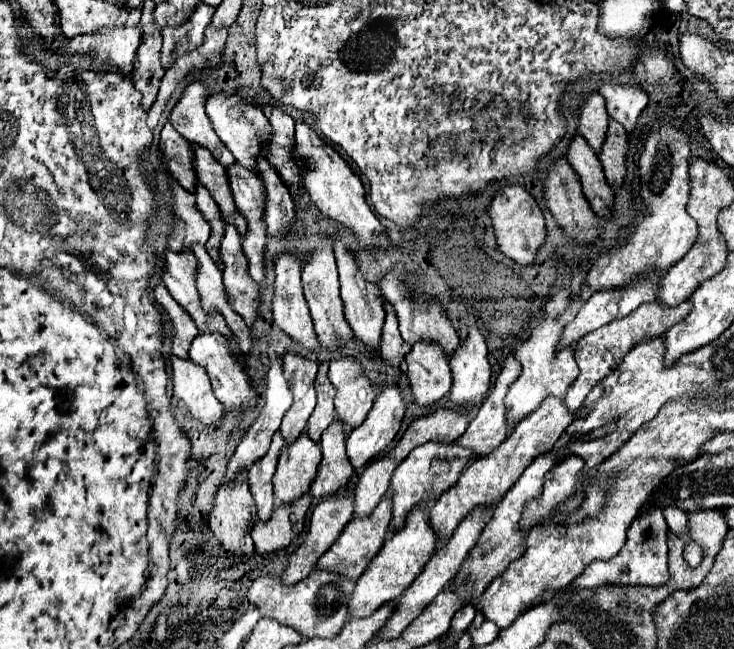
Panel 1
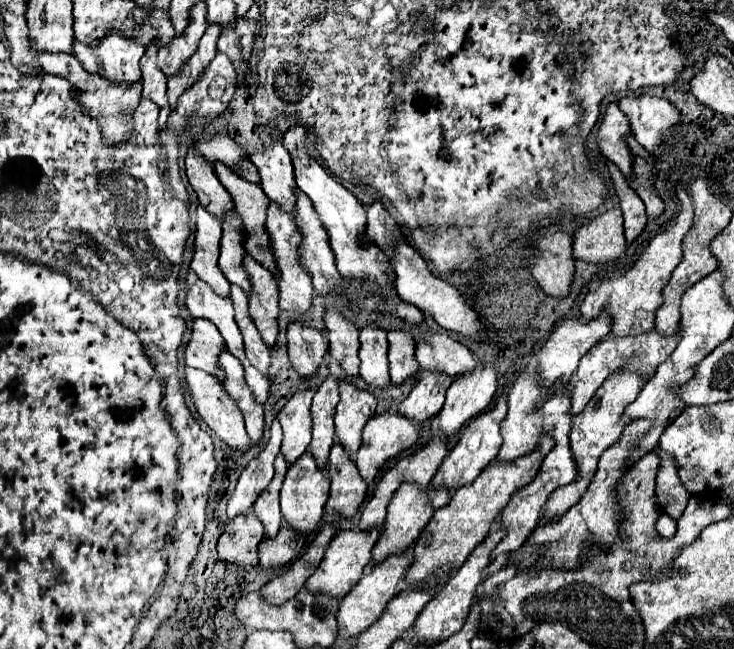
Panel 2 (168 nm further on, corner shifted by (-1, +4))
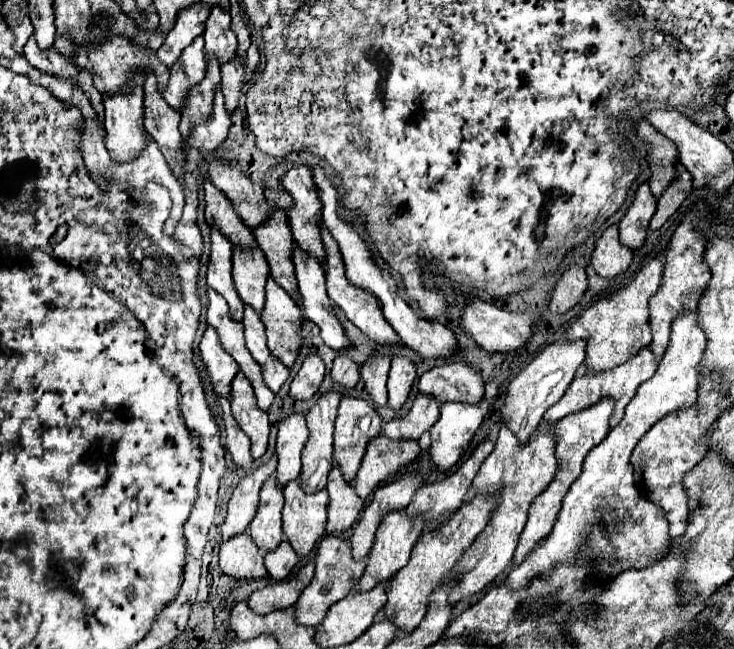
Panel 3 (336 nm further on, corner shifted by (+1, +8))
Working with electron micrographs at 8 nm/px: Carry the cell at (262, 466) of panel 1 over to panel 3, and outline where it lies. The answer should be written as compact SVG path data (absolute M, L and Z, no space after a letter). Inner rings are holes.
M271 476L263 484L257 514L249 524L249 536L265 552L275 550L283 540L281 508L283 508L283 488L275 482L275 476Z

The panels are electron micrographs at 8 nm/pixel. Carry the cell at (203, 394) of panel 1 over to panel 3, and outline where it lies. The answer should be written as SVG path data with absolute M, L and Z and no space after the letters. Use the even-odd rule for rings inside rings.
M217 398L219 402L219 408L221 408L221 420L223 420L223 426L225 426L225 448L229 450L229 454L233 456L233 462L241 468L249 468L253 464L253 458L251 458L251 444L249 444L249 438L247 434L237 426L233 414L231 414L231 408L229 408L229 400L221 400Z

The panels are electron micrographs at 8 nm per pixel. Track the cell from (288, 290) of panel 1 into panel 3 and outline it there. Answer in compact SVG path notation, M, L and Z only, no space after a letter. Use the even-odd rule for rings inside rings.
M309 352L307 358L303 360L303 364L301 364L297 376L291 382L291 392L289 394L295 400L311 398L317 392L323 376L325 376L323 360L317 356L317 352Z

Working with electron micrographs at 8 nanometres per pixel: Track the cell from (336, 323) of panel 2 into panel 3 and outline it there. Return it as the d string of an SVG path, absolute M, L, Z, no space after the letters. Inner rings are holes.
M339 352L337 358L333 360L331 378L333 378L333 382L337 382L345 388L353 388L359 380L359 366L353 362L353 358L349 354Z

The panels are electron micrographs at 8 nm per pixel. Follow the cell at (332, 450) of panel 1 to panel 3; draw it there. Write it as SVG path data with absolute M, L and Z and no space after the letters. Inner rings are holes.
M335 464L333 470L329 472L327 492L329 492L329 508L325 530L327 534L345 532L359 518L359 512L363 510L365 502L355 494L355 488L343 478L339 464Z

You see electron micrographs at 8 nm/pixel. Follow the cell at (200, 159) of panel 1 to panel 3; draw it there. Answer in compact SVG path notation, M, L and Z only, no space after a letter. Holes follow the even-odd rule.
M275 208L263 224L253 228L253 234L269 262L271 276L295 300L297 282L295 282L295 272L293 272L293 262L291 262L293 234L291 234L291 228L287 226L285 212L281 208Z

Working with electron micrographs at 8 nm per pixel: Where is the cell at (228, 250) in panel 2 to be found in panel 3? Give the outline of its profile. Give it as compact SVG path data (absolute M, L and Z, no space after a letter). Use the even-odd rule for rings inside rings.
M233 246L233 282L239 298L253 306L257 312L263 310L265 304L265 282L269 276L267 260L259 246L239 248Z

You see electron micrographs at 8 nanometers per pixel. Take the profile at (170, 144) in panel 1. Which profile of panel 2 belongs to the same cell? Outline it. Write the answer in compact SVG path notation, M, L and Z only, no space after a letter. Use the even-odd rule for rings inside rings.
M195 148L189 150L185 158L185 166L187 166L189 184L193 186L193 190L199 196L201 206L209 214L213 214L217 220L223 220L227 212L235 210L233 200L229 192L223 188L223 184L219 182L219 178L215 176L215 170L197 154Z

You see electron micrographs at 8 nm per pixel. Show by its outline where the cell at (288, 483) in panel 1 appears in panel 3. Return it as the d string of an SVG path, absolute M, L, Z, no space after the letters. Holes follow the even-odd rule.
M295 478L283 492L283 532L301 558L309 556L325 534L325 510L329 502L327 490L307 494L299 488L299 478Z

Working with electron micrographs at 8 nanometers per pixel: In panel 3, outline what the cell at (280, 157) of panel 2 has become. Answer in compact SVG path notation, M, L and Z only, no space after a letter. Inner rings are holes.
M293 166L281 176L281 186L291 194L293 206L287 210L295 242L309 254L323 260L323 242L319 238L321 202L307 166Z

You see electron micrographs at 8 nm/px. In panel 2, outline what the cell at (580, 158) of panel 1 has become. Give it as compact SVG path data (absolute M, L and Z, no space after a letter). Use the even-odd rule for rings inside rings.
M607 162L607 168L611 172L611 178L613 178L613 186L617 190L617 196L619 196L619 204L621 204L621 210L623 210L623 216L625 216L625 238L627 242L633 242L645 228L647 224L647 214L645 214L645 206L643 206L643 200L635 194L635 190L629 186L627 178L621 174L621 170Z

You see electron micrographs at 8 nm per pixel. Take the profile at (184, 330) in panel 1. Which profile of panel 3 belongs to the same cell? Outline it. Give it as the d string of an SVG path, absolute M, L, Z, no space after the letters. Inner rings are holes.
M207 326L203 338L201 338L201 344L199 344L199 350L201 350L201 360L203 360L203 366L213 382L213 388L217 394L229 398L229 390L231 390L231 380L233 376L237 374L239 366L235 364L235 360L223 350L221 342L219 342L219 334L213 326Z

